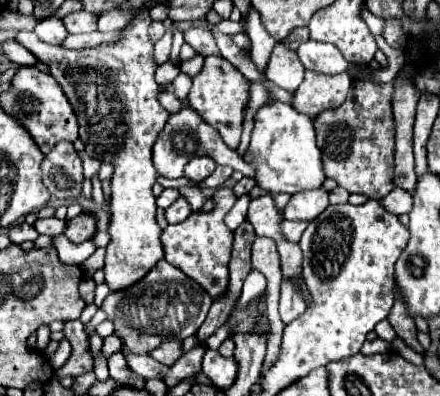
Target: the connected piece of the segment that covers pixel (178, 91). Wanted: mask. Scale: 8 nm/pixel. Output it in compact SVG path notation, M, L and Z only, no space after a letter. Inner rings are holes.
M180 73L180 75L172 81L174 95L178 95L178 99L180 99L184 105L188 105L188 89L190 89L190 83L192 83L192 79L186 77L184 73Z

